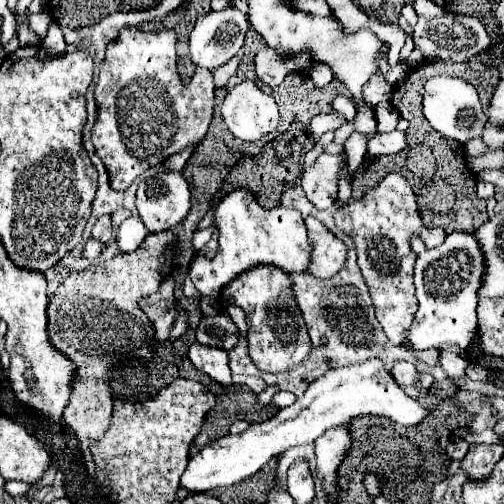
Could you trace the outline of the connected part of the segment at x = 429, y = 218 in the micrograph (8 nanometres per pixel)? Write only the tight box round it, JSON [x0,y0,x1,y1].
[352,62,488,234]

